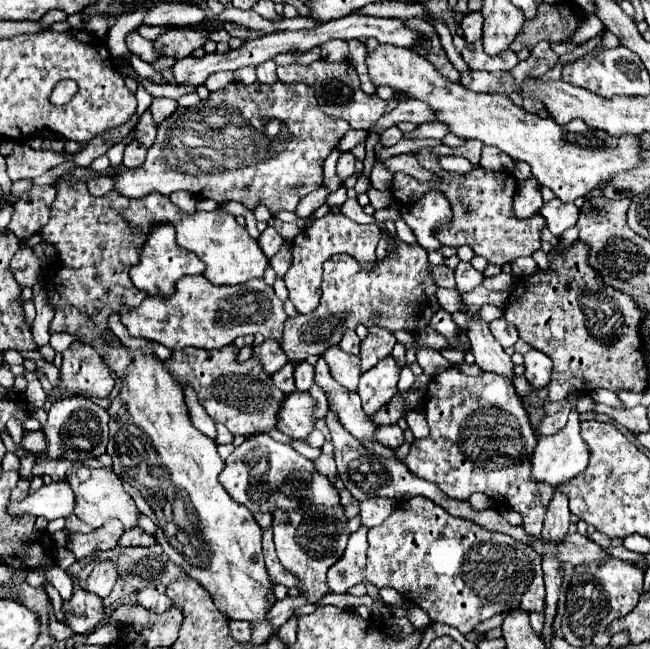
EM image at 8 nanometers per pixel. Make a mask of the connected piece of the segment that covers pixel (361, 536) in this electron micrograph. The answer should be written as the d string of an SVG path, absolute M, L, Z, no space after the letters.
M360 527L356 533L352 533L342 559L334 567L330 567L328 587L334 593L346 593L350 587L364 581L362 567L366 565L366 549L368 549L366 533L368 527Z

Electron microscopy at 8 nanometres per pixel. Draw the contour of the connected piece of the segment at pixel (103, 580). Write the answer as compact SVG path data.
M98 561L94 571L90 573L84 589L90 591L90 593L102 593L102 599L104 599L104 597L110 595L116 579L118 579L116 563L112 563L112 561Z

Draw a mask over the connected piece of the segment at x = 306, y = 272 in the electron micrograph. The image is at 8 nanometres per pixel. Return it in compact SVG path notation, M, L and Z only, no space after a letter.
M328 213L322 219L312 221L292 243L294 261L286 273L286 287L290 291L290 301L298 313L312 313L320 301L320 281L322 281L322 263L334 253L346 253L354 257L366 271L376 263L376 245L380 241L380 227L376 223L360 225L344 217L342 213Z

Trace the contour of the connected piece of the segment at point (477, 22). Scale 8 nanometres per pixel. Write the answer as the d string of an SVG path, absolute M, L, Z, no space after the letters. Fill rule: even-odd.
M470 11L464 15L464 19L460 21L460 27L464 31L464 39L466 43L474 43L482 37L482 13L480 11Z

